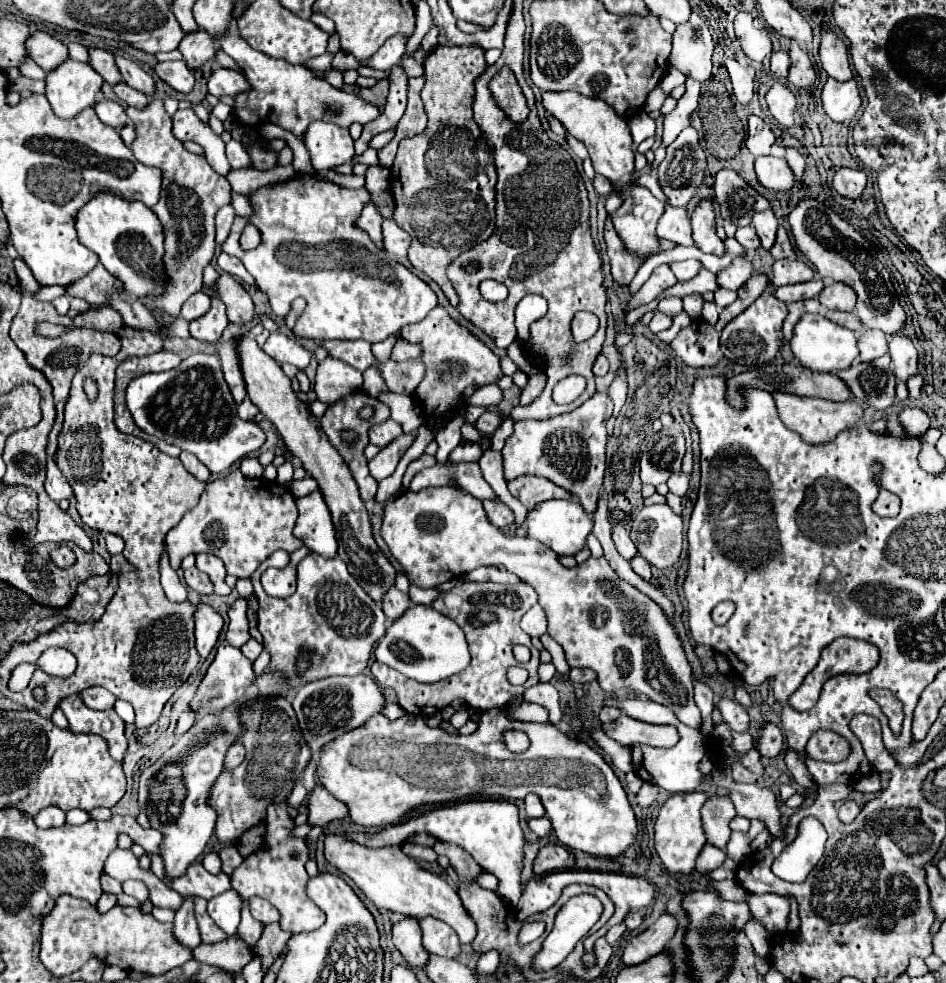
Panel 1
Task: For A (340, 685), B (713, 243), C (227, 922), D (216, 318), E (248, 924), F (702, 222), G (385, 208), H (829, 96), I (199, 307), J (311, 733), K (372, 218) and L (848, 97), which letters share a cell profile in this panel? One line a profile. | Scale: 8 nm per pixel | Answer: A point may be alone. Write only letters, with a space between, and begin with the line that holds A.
A J
B F
C
D
E
G
H L
I
K

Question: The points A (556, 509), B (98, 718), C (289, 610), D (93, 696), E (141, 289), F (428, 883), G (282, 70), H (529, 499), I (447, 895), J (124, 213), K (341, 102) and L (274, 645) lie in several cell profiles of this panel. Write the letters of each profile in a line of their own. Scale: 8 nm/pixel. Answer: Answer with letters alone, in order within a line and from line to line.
A
B
C L
D
E J
F I
G K
H

